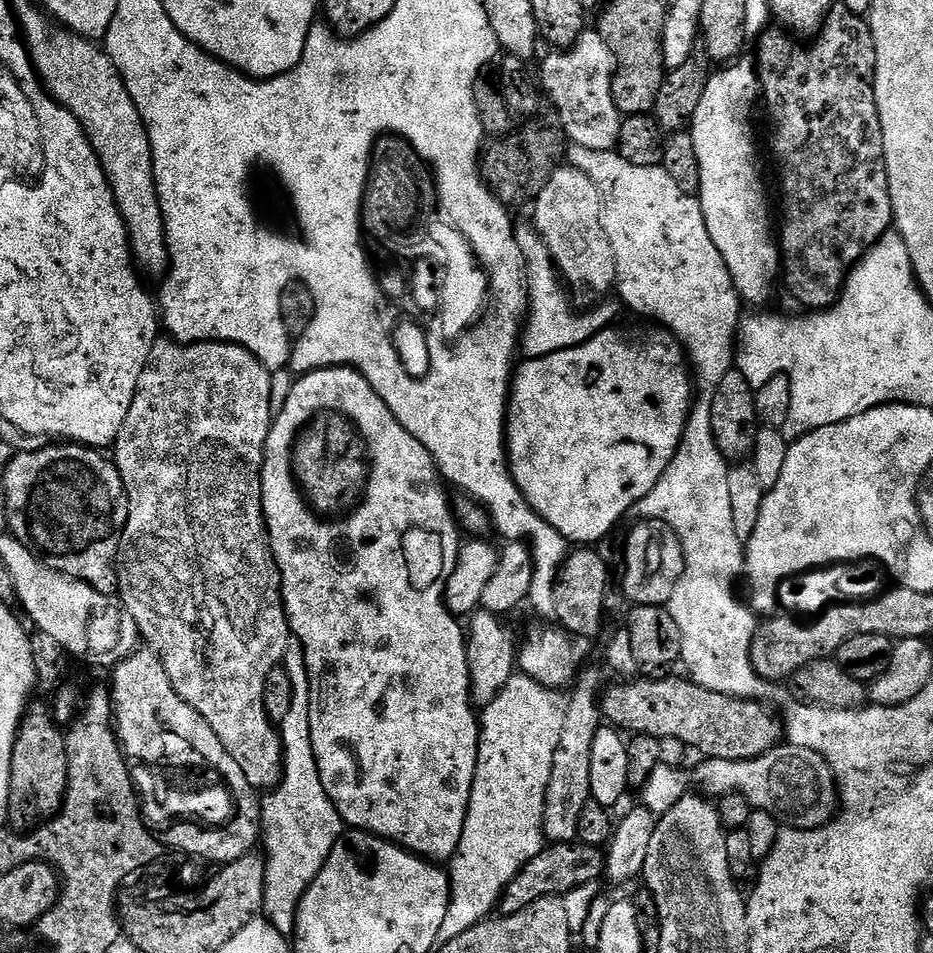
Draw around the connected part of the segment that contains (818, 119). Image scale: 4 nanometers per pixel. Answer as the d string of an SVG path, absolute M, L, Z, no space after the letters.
M834 6L828 11L820 31L811 41L811 48L799 48L792 44L793 37L779 27L772 28L760 40L754 55L756 75L760 78L762 100L768 103L768 112L772 115L772 156L776 159L776 168L780 171L780 200L784 203L784 217L778 220L778 247L782 265L782 284L793 292L805 310L823 310L836 303L848 278L848 273L856 263L875 246L893 227L892 203L886 178L886 162L882 146L882 130L878 118L878 106L872 89L872 76L876 72L876 55L874 54L874 38L867 19L861 13L852 12L843 6Z

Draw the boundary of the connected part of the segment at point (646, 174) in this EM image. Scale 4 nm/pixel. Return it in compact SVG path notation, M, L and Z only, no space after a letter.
M569 143L566 160L586 178L594 182L600 191L604 229L614 246L616 263L616 284L624 304L640 316L649 316L652 322L669 331L684 347L691 371L694 373L695 396L692 410L682 434L682 442L658 486L636 503L635 515L649 520L660 520L673 528L680 540L684 555L684 573L666 605L668 613L678 622L680 631L680 660L688 667L687 675L696 684L718 694L737 696L743 700L767 701L767 696L776 692L775 683L763 680L754 670L750 654L752 639L758 627L758 620L752 617L753 609L740 604L732 583L740 563L746 560L746 546L734 534L734 517L730 511L730 489L728 481L729 461L718 450L714 442L712 425L712 403L718 390L718 382L733 371L734 357L738 347L738 329L742 319L742 301L736 293L726 262L718 254L718 246L706 230L706 218L702 214L699 199L693 193L684 192L664 167L630 166L619 152L599 152L586 146Z

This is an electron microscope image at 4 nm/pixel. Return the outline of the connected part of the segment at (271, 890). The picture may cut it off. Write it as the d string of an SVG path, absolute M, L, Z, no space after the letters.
M286 648L282 667L290 678L292 701L290 712L278 724L280 747L284 753L284 770L280 773L279 784L265 795L268 797L260 800L262 848L264 844L262 855L266 870L262 916L272 923L274 930L291 937L296 931L296 915L300 899L306 894L314 878L318 878L322 866L326 866L326 858L330 858L330 850L334 850L337 840L345 835L346 825L322 786L322 778L318 774L318 762L314 758L314 746L310 742L310 682L306 674L306 658L302 648Z

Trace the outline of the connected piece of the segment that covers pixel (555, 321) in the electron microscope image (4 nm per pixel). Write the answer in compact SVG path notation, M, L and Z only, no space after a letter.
M531 223L516 228L516 240L524 255L528 278L528 315L522 329L522 352L525 357L535 358L563 348L576 348L613 323L616 308L612 304L600 304L597 308L582 313L581 316L572 312L572 304L568 301L567 294L560 289L562 280L558 275L558 269L552 263L544 239Z

